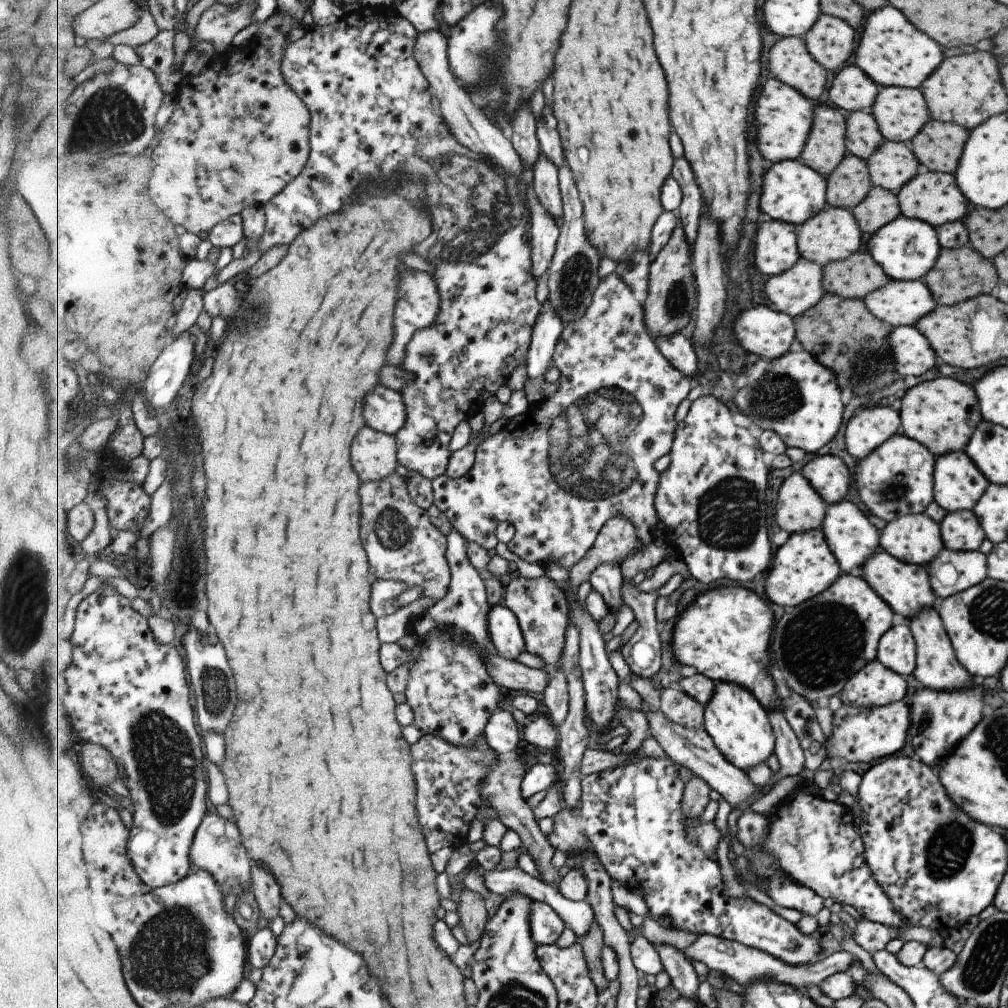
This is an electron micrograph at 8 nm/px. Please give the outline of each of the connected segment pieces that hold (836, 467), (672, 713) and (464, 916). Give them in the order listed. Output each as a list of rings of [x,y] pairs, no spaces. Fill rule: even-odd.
[[[835,455],[814,456],[801,470],[827,505],[841,501],[849,490],[849,472]]]
[[[672,685],[661,691],[661,707],[659,710],[672,723],[694,729],[704,727],[705,709],[681,686]]]
[[[466,887],[463,888],[457,911],[470,942],[475,942],[479,938],[481,940],[486,930],[486,924],[490,919],[487,918],[489,906],[486,904],[487,902],[477,892],[473,892]]]

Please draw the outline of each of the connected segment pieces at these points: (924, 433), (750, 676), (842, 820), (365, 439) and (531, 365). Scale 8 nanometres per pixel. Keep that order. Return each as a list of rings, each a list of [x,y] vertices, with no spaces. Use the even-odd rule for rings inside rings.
[[[954,378],[920,382],[903,392],[900,402],[899,432],[922,444],[934,457],[963,450],[972,430],[982,420],[973,389]]]
[[[720,586],[704,591],[693,602],[689,602],[686,609],[679,614],[673,625],[672,650],[674,663],[678,665],[694,666],[697,672],[708,676],[714,681],[739,683],[750,690],[767,710],[781,709],[781,700],[775,688],[775,682],[769,675],[769,666],[773,662],[770,642],[774,633],[773,610],[769,604],[757,594],[743,586]]]
[[[812,780],[795,787],[766,814],[770,831],[762,846],[785,875],[814,890],[821,900],[831,898],[833,902],[853,906],[865,920],[893,928],[908,926],[870,873],[862,839],[853,830],[851,809],[835,801],[821,800],[815,783]]]
[[[365,426],[365,430],[355,436],[351,460],[363,482],[389,477],[399,464],[396,436]]]
[[[548,298],[542,304],[542,311],[534,326],[532,343],[527,357],[525,392],[528,394],[531,404],[544,404],[547,398],[542,391],[542,384],[545,382],[543,374],[547,368],[554,365],[554,352],[564,327],[561,315]]]

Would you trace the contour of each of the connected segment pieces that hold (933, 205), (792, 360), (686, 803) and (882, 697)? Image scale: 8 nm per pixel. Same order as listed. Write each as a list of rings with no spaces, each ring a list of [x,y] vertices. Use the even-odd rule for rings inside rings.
[[[920,169],[906,183],[903,183],[903,186],[900,186],[896,192],[896,199],[901,215],[926,222],[933,228],[943,223],[962,221],[970,208],[969,202],[957,188],[952,173],[941,171]]]
[[[796,345],[775,360],[760,357],[748,369],[739,370],[748,381],[733,398],[738,410],[763,431],[776,432],[788,447],[815,454],[835,436],[843,423],[843,404],[836,376],[805,346]]]
[[[695,774],[687,782],[682,800],[682,813],[685,819],[685,826],[693,827],[699,822],[699,818],[705,814],[705,808],[711,802],[711,798],[709,798],[711,790],[712,788],[709,786],[709,783],[701,777],[695,776]]]
[[[875,659],[846,682],[838,697],[843,705],[869,709],[900,701],[905,692],[907,684],[904,677],[885,668]]]

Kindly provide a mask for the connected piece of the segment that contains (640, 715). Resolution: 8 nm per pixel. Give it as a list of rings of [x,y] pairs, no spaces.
[[[620,706],[620,722],[628,729],[626,743],[622,746],[625,753],[639,753],[647,738],[651,738],[650,720],[643,710],[631,711]]]

